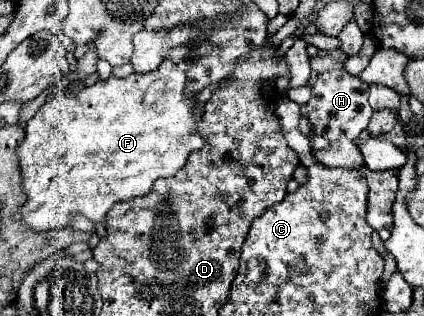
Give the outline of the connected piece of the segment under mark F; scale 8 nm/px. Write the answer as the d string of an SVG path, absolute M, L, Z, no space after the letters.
M165 61L147 75L131 73L125 79L109 77L91 87L50 96L35 117L25 123L25 139L17 147L23 179L23 205L19 207L23 223L35 233L47 233L51 229L69 227L75 215L83 215L93 227L105 227L107 211L115 203L147 195L159 177L175 175L189 153L205 145L205 139L195 133L203 115L193 111L197 97L187 99L187 95L183 95L187 69L189 63L171 65Z

